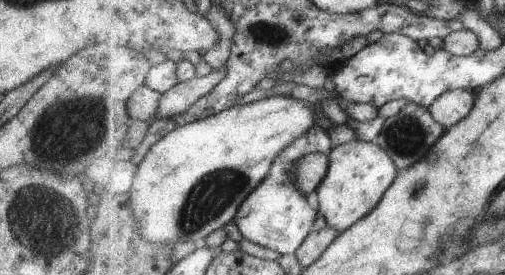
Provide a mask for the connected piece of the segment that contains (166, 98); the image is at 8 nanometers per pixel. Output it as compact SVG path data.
M228 62L222 64L220 70L211 71L205 77L196 77L190 82L179 82L170 88L168 92L162 94L160 104L158 104L158 112L152 118L152 123L156 120L172 120L178 114L184 114L186 110L190 110L200 98L212 92L226 76L228 72Z

